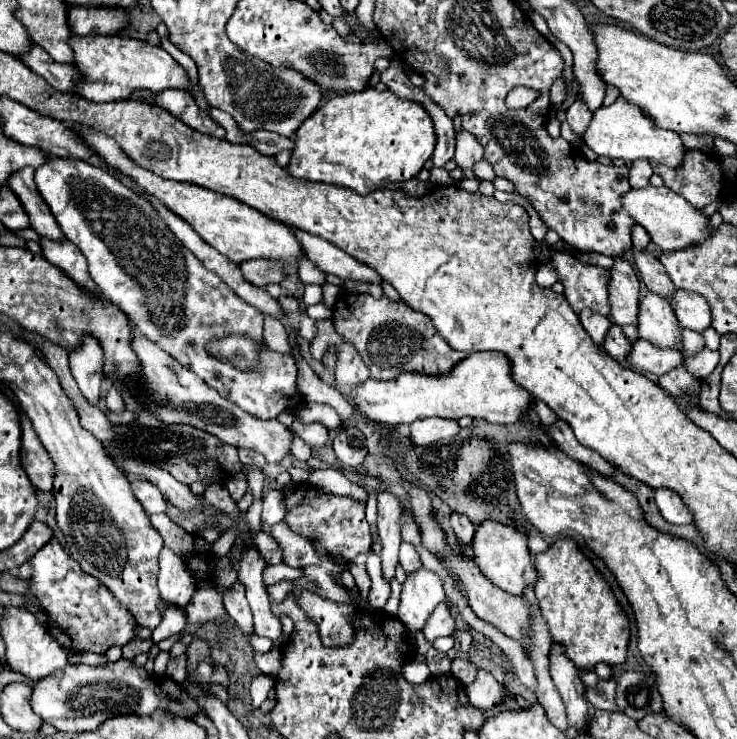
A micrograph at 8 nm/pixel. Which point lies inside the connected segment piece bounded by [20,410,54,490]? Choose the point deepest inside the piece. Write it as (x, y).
(35, 461)

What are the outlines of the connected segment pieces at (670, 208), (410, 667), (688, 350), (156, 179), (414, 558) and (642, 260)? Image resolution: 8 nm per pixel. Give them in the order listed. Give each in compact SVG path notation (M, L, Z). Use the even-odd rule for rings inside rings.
M646 186L646 188L640 188L640 190L630 190L622 198L622 206L636 220L636 224L646 228L652 242L658 244L664 252L686 250L686 248L692 248L692 246L700 246L706 240L710 240L712 234L716 232L716 228L710 226L708 216L704 212L690 206L688 200L684 200L680 194L674 194L666 186L660 186L660 188Z
M408 660L408 662L402 666L402 674L404 674L404 678L406 678L410 684L424 684L424 682L428 680L428 676L430 676L430 670L428 670L428 666L426 666L424 662L416 664L416 662Z
M682 330L682 338L684 338L684 350L682 350L684 358L686 358L688 354L694 354L694 352L698 352L700 348L704 348L704 340L700 338L698 332Z
M76 128L76 130L82 134L82 138L86 138L90 148L100 158L104 158L104 162L108 162L112 168L116 168L118 172L128 176L132 182L136 182L140 188L144 188L148 194L152 194L160 202L164 202L164 206L168 206L174 214L184 218L202 236L204 242L208 242L218 252L228 256L232 262L242 264L248 260L264 258L264 260L280 262L284 266L286 276L292 276L298 272L298 262L304 260L306 254L304 254L302 244L298 242L294 230L288 224L272 220L272 218L260 214L258 210L252 210L252 206L244 206L244 202L204 190L196 184L172 182L172 180L160 178L160 176L152 174L150 170L132 162L132 158L128 158L128 154L124 154L124 150L120 150L120 146L116 146L116 142L112 142L112 138L104 138L104 134L88 134L88 130L80 130L80 128Z
M402 542L402 546L400 546L400 566L404 568L406 576L420 570L420 566L422 566L416 548L412 544L408 544L408 542Z
M632 248L632 254L636 260L638 278L648 286L650 292L664 296L664 290L676 288L676 286L672 286L672 280L664 274L664 266L660 266L660 262L658 262L658 258L654 258L654 254L650 254L648 250L640 250L640 248Z

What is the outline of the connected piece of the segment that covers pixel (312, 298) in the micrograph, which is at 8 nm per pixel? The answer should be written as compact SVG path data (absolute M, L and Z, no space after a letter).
M316 284L305 285L303 301L306 307L322 302L322 287Z

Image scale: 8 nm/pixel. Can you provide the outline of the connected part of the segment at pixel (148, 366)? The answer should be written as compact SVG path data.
M134 332L132 348L138 354L142 372L144 372L144 396L134 398L130 390L122 388L122 384L114 384L116 390L120 390L128 410L132 412L148 410L166 424L190 424L194 428L200 428L216 436L222 444L256 450L266 458L266 462L280 462L290 454L292 440L294 440L294 434L290 428L286 428L278 420L256 418L244 412L242 408L238 408L234 402L228 402L228 398L220 396L216 390L204 384L204 380L200 380L188 368L180 366L172 356L164 354L164 350L160 350L156 344L146 342L146 338L140 332Z

